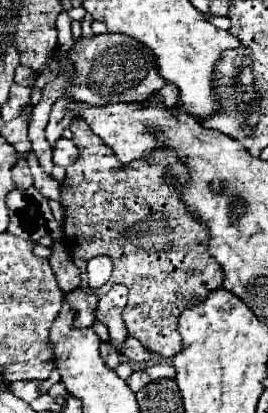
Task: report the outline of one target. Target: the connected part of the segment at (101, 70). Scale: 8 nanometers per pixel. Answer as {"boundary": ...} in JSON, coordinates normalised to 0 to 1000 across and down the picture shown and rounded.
{"boundary":[[[377,82],[340,92],[302,92],[250,131],[265,150],[257,179],[213,184],[198,199],[175,199],[160,213],[160,237],[138,257],[123,257],[123,295],[108,300],[108,339],[123,349],[123,368],[160,407],[168,421],[190,426],[198,387],[190,387],[190,354],[175,354],[175,339],[160,339],[160,310],[175,300],[175,271],[190,271],[190,257],[213,237],[272,237],[287,247],[325,247],[347,257],[422,252],[422,247],[541,247],[556,232],[593,223],[616,208],[616,194],[593,179],[586,140],[578,131],[526,107],[519,97],[474,87],[474,82]]]}

